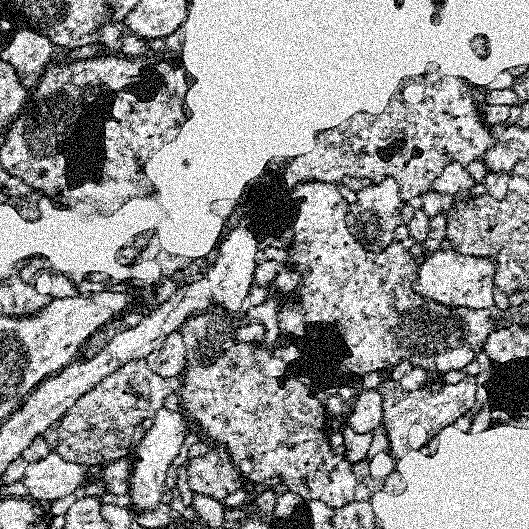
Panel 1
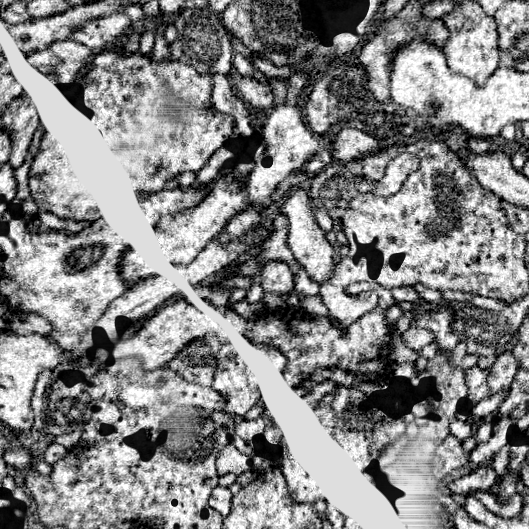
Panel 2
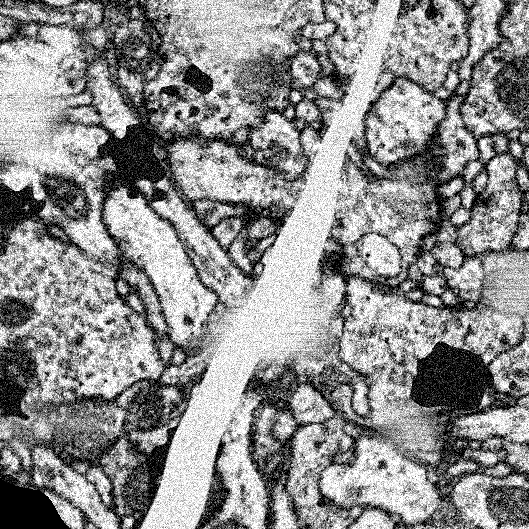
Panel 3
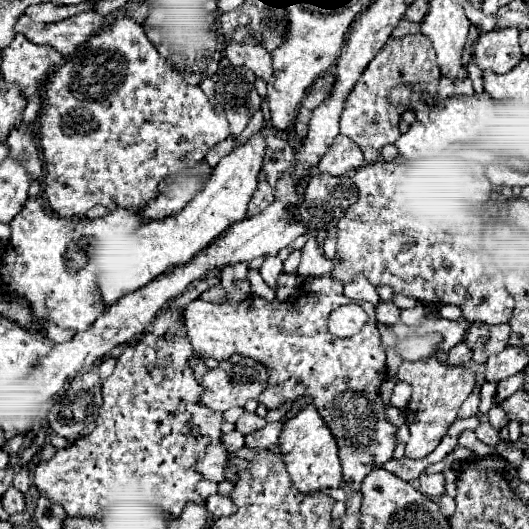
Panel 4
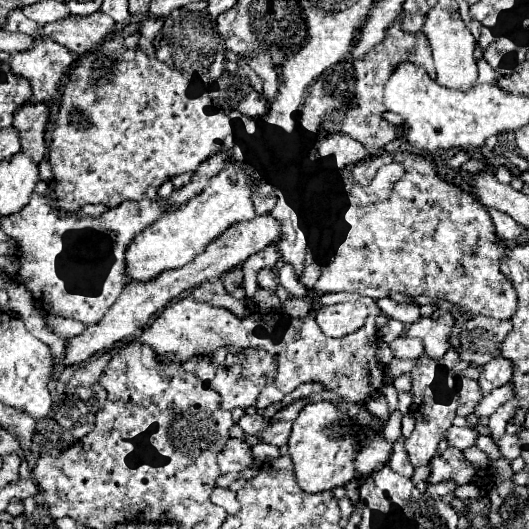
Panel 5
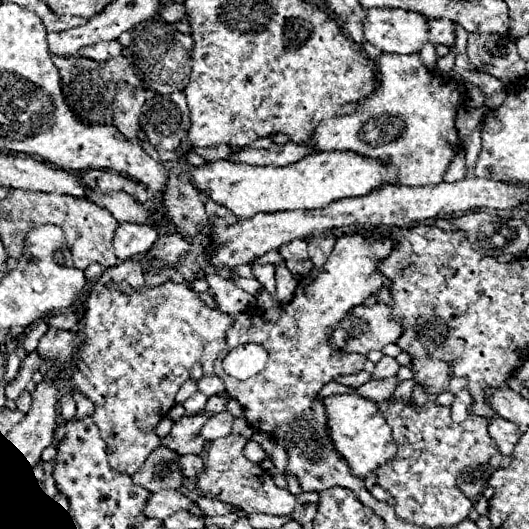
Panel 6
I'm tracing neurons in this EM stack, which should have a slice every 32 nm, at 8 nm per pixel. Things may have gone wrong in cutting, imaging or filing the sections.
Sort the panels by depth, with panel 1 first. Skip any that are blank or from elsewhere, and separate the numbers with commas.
1, 4, 6, 3, 5, 2

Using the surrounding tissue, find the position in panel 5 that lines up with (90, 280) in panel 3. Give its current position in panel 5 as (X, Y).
(136, 181)

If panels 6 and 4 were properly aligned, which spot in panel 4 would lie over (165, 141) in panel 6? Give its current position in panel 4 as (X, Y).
(248, 107)

